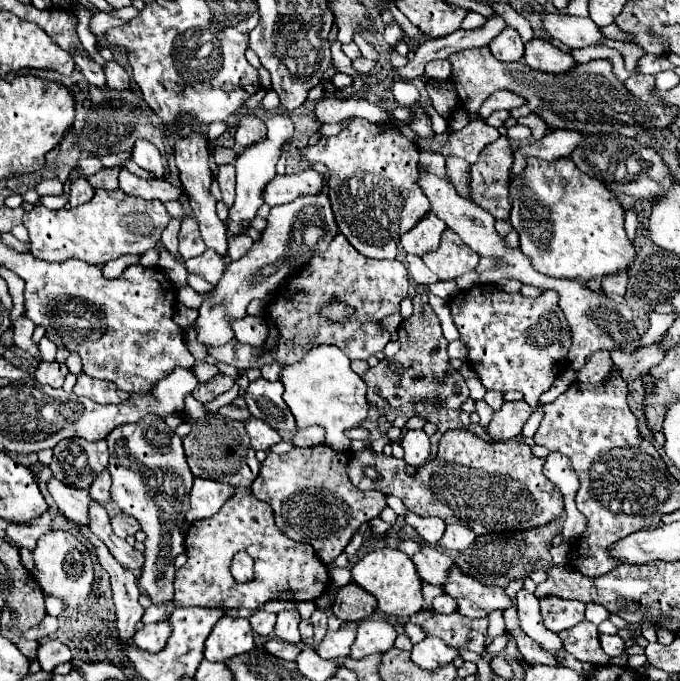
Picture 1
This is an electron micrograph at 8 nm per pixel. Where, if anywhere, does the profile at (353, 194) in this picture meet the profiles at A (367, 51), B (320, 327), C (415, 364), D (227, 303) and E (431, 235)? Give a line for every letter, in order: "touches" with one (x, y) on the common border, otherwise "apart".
A: apart
B: touches (360, 252)
C: apart
D: touches (332, 210)
E: touches (414, 224)

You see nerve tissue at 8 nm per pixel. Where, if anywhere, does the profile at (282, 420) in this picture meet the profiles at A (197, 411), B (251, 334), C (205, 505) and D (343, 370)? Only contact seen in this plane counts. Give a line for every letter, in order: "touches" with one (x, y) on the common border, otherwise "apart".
A: apart
B: apart
C: apart
D: touches (286, 404)

